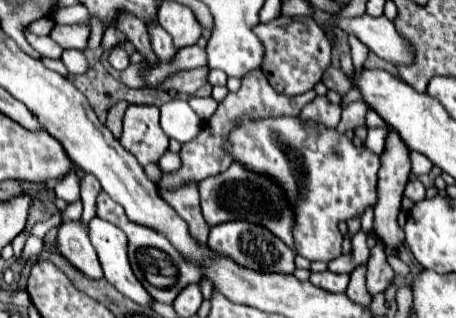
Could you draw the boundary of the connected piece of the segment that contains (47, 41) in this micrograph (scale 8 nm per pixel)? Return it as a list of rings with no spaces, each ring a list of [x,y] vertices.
[[[25,28],[25,37],[29,44],[43,57],[57,59],[61,57],[64,51],[49,36],[36,36],[28,32],[27,28]]]

